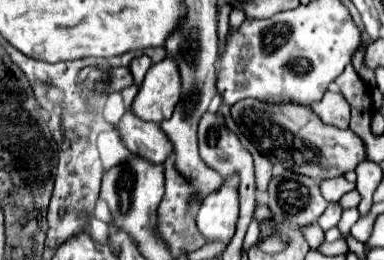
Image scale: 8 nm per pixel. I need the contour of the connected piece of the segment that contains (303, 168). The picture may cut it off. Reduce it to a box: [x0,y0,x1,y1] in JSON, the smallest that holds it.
[231,98,365,182]

